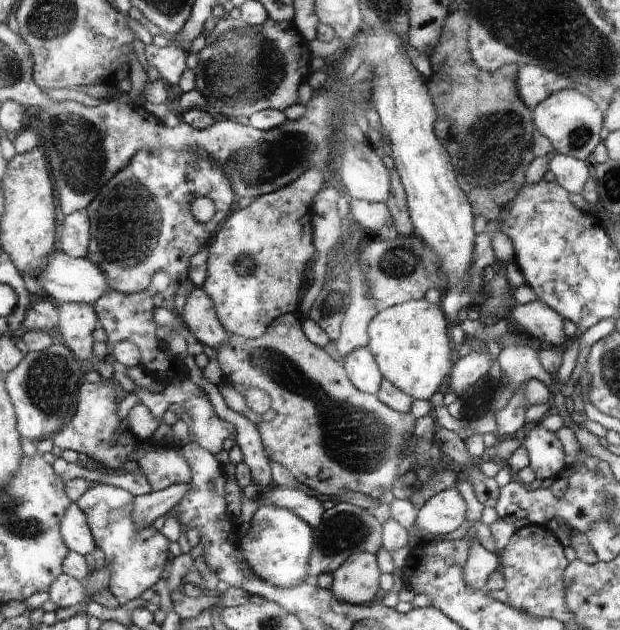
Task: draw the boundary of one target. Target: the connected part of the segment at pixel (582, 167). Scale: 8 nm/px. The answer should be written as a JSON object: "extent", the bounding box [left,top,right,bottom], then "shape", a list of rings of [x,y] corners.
{"extent":[548,153,592,194],"shape":[[[556,153],[549,159],[548,168],[554,172],[555,181],[568,192],[580,194],[592,175],[592,165],[573,156]]]}

